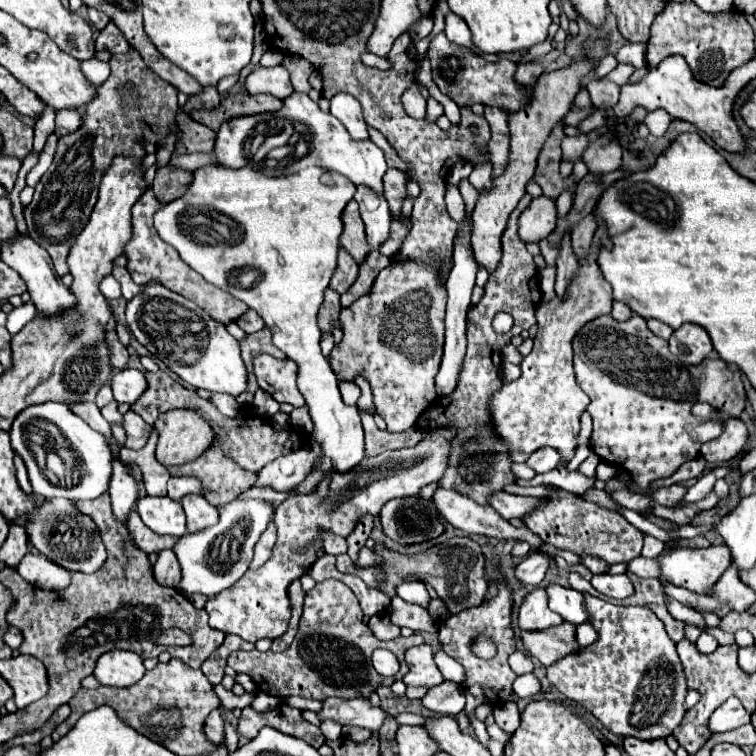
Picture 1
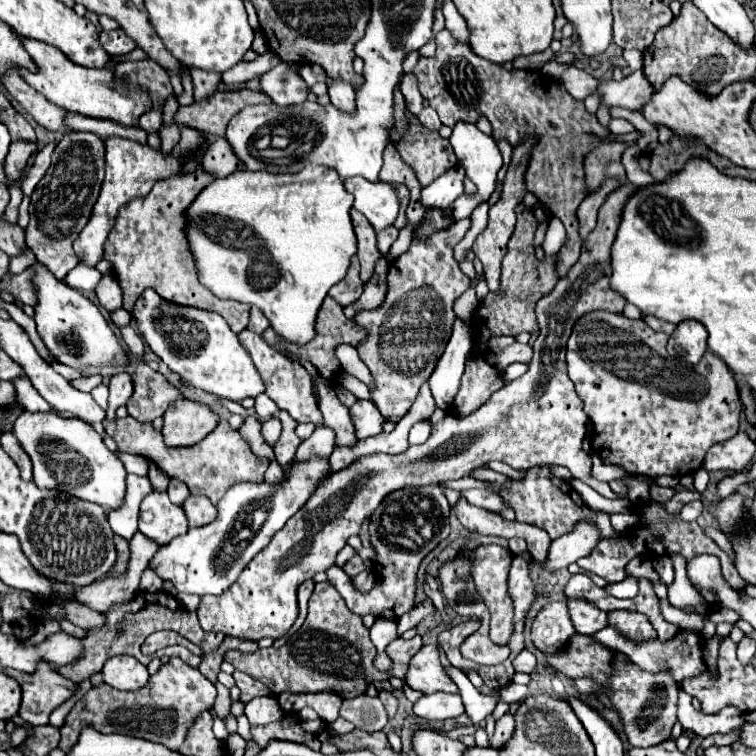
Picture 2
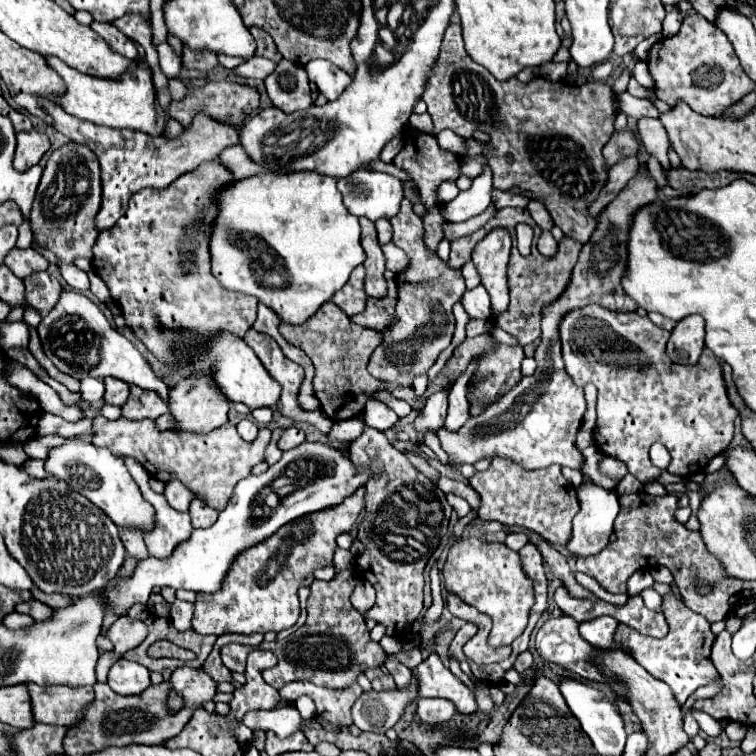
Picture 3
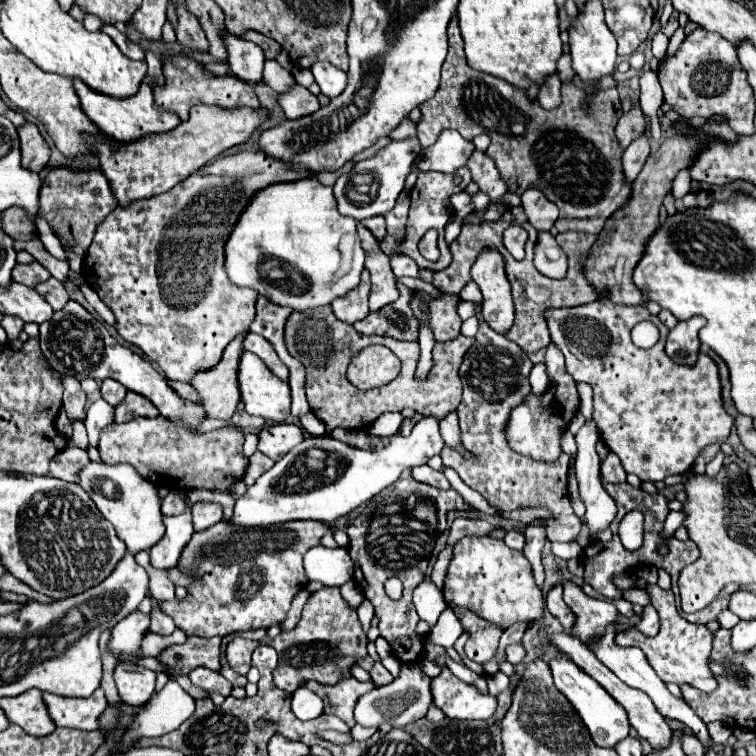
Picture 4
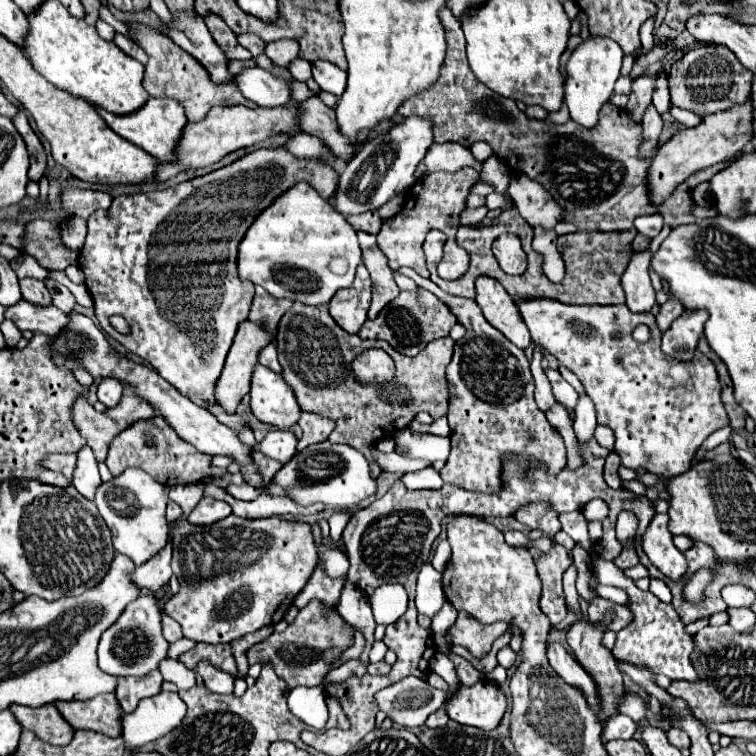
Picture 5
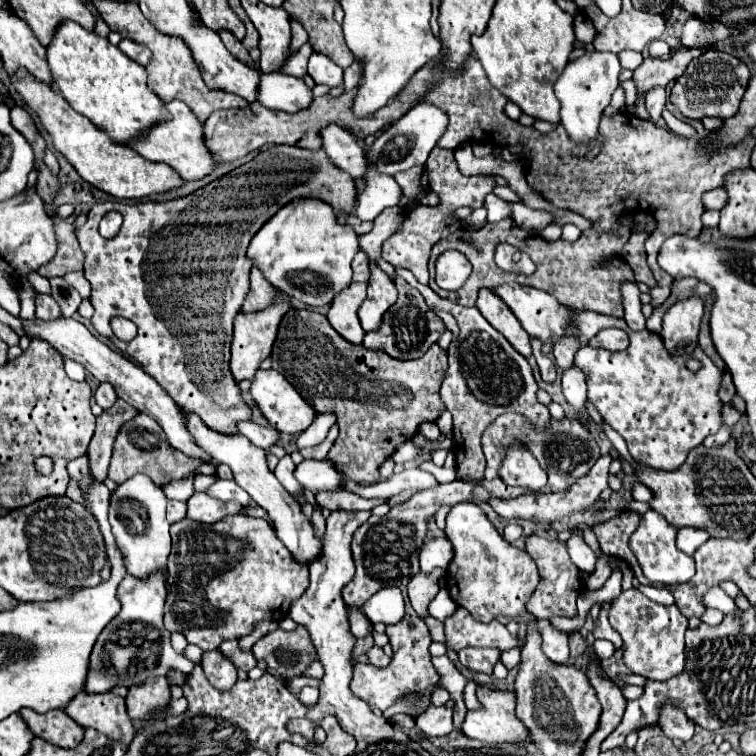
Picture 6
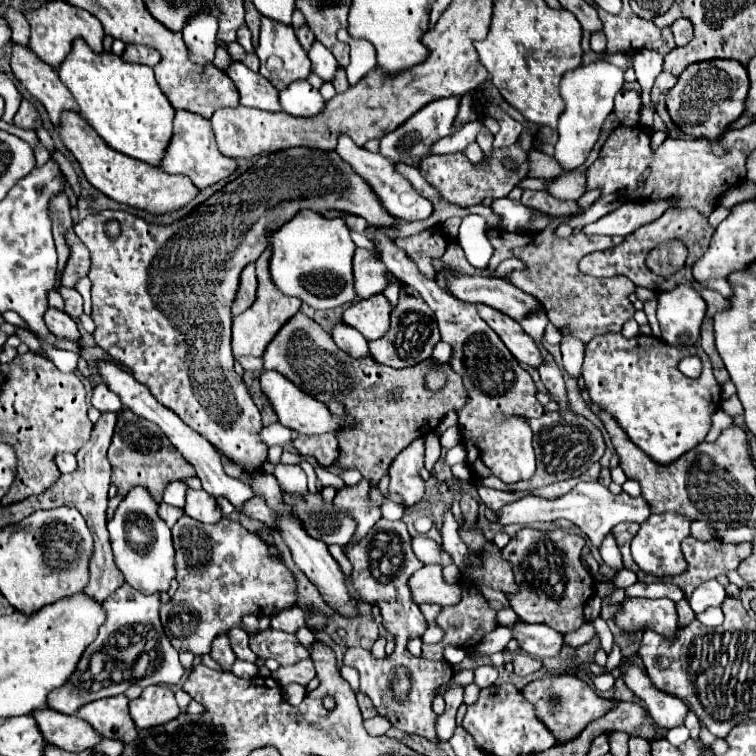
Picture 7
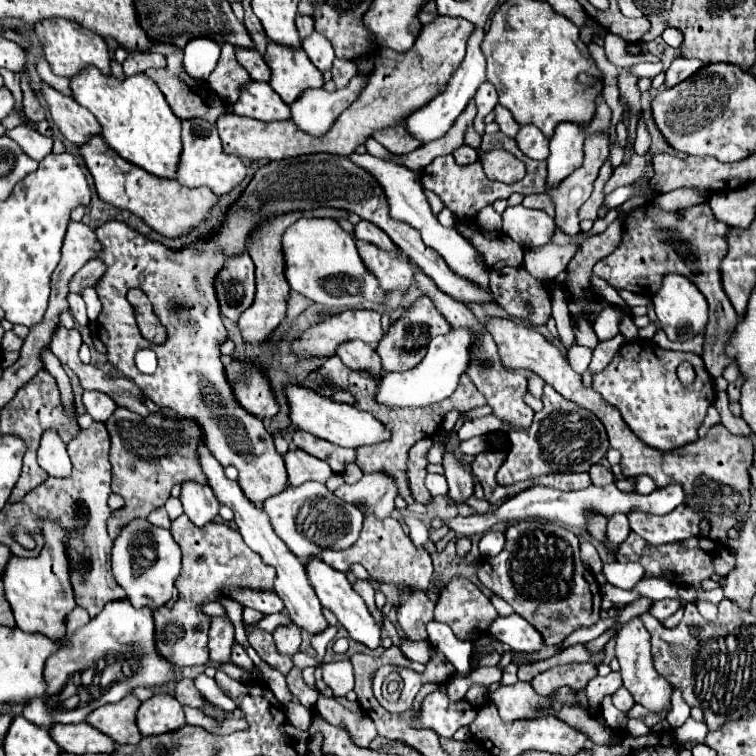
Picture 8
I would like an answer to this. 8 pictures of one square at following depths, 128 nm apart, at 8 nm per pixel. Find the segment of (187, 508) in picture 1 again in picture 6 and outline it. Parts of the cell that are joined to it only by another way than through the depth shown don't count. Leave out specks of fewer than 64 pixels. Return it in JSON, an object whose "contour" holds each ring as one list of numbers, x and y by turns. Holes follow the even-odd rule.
{"contour":[[196,492,188,500,188,518,196,520,196,522,214,524,214,522,218,522,230,514,238,514,238,512,242,512,242,506,238,502,222,502,222,500,206,496,204,492]]}

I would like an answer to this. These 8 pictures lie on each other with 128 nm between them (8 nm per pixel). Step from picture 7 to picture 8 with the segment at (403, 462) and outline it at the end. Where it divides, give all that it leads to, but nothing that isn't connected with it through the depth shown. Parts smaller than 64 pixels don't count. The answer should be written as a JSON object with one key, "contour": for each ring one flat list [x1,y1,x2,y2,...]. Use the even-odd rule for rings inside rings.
{"contour":[[424,438,424,440,418,440,410,452,408,452,408,484,410,484,410,492,414,496,416,502,422,502,426,504,432,496,428,492,428,488,424,486,424,476,426,476,426,452,428,448,432,446,432,440,430,438]]}

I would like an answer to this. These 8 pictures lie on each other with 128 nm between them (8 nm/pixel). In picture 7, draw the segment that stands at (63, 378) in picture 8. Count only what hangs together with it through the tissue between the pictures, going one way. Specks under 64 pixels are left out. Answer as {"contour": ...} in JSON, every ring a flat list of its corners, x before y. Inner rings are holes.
{"contour":[[16,326,16,336,18,336,18,338,20,338,32,352,40,352,40,350,42,350,42,346,38,344,38,338,36,338,30,330]]}

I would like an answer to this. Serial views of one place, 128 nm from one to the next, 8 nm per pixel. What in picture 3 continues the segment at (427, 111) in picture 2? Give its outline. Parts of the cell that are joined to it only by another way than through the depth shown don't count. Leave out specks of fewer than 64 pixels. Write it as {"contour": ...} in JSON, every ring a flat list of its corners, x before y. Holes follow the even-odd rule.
{"contour":[[424,112,424,114,412,114,412,116,410,116,410,124,412,124,414,128,422,130,422,132,432,130,432,118,430,118,428,112]]}

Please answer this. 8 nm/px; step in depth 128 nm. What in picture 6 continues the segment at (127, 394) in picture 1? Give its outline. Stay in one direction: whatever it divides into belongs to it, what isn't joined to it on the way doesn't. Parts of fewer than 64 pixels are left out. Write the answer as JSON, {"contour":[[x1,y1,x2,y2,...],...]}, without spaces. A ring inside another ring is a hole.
{"contour":[[102,382,100,386,98,386,98,390,96,390,96,394,94,394,94,398,96,398,96,402,98,402,98,406,102,408,102,410,108,410,114,402,116,402,116,390,114,390,114,386,112,384,108,384,108,382]]}

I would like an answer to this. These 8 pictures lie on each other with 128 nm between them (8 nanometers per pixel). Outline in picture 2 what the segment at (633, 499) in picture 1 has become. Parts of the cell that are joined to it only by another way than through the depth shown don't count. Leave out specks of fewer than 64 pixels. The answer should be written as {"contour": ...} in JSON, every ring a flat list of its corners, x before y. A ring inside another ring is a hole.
{"contour":[[624,184,618,190,610,192,606,202,600,206,598,212,598,224,582,244,582,254,580,260,570,268,566,278,562,278,556,288,538,300,536,304,536,318,540,324,538,338,534,342,534,358,528,364,528,372,512,382,506,382,498,392,490,396,486,404,482,404,478,410,474,410,466,418,456,418,450,416,448,410,436,410,430,418,432,422,432,434,430,438,420,444,420,446,410,446,402,454,372,454,354,460,350,466,330,474,318,488,316,492,308,498,308,502,284,524,280,532,276,532,270,540,270,544,254,556,254,560,246,566,246,572,220,596,202,596,200,606,198,606,198,618,200,626,206,632,222,632,226,636,236,636,236,638,246,638,258,642,260,638,282,638,288,634,290,626,294,624,298,616,298,602,296,602,296,588,302,584,302,580,310,580,316,572,328,570,334,560,338,550,346,544,346,540,354,534,360,532,362,522,380,506,380,502,400,490,400,488,420,488,428,484,440,484,446,480,458,480,468,476,474,468,490,462,490,460,502,460,508,466,516,470,530,470,534,466,542,464,560,464,566,466,572,476,578,480,586,482,590,488,594,488,598,494,606,498,620,498,620,494,612,492,606,482,598,482,590,478,590,456,582,450,582,440,586,432,586,422,588,416,584,414,584,404,580,396,576,394,576,388,572,380,568,378,566,370,566,342,570,338,570,332,574,324,578,322,580,316,594,312,594,310,606,310,606,312,622,312,624,300,622,296,614,294,608,284,608,274,610,270,610,248,616,238,616,230,620,224,620,214,622,214,622,204,626,202,626,196,634,192,636,188,632,184]]}

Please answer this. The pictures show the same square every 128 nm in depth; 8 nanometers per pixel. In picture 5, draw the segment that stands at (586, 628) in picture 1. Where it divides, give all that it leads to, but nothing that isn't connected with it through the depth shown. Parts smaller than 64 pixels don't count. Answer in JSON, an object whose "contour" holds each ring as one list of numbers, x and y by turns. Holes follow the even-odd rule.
{"contour":[[594,560,596,562,596,572,598,572,598,580,600,584,610,584,616,588,626,590,629,602,628,607,634,615,634,620,618,632,616,644,612,648,614,658,622,658,622,660,630,660,632,664,646,664,652,672,656,674,664,674,670,680,688,680,688,682,698,682,698,674,692,666,690,654,696,648,694,636,690,636,686,632,684,622,680,620,678,612,674,610,672,604,666,602,653,601,658,600,650,590,640,590,632,578,628,578,624,574,624,570,620,570,618,566,614,566,612,562,604,562,604,560]]}

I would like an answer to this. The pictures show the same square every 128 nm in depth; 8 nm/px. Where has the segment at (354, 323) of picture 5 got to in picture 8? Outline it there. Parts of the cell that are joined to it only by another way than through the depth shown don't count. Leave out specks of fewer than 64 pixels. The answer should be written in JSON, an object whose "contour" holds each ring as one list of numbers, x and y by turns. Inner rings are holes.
{"contour":[[356,242,358,254,366,266,366,270,382,284,382,290,392,292,392,290,404,290,412,284,412,268,408,264,408,258,402,254,390,254,382,252,374,244,368,242],[346,340,336,348,336,354,352,370,368,370,372,374,382,374,382,366,374,348,362,340]]}

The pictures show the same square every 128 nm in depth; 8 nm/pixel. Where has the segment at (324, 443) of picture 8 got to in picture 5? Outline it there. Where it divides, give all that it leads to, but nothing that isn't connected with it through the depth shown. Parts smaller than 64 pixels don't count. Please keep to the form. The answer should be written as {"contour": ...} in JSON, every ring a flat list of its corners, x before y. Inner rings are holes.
{"contour":[[302,412,300,420,298,420,304,436,298,440,298,450,300,448,308,448,310,444,318,444,328,440,330,432,334,430,334,422,330,422,324,416,312,414,312,412]]}

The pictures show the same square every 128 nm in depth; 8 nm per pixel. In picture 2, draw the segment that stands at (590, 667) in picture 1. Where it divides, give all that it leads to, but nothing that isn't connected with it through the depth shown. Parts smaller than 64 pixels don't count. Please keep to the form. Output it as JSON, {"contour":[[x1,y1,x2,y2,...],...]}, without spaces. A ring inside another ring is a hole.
{"contour":[[612,610,612,612,608,612,608,626,616,628,624,638,628,638,636,644,650,642,650,640,658,638,658,634,652,628,652,624,648,622,648,618,642,616,640,612],[614,652,612,674,608,678,608,684,598,684,594,678,576,678,572,682,580,690,580,694,586,694,586,688,602,690,602,694,608,700,608,706,612,706,620,714,630,746,648,748,648,746,660,744,662,740,670,736,670,730,676,722,678,692,680,692,670,670,664,668,660,672,648,672,640,668,638,664,634,664,624,652]]}

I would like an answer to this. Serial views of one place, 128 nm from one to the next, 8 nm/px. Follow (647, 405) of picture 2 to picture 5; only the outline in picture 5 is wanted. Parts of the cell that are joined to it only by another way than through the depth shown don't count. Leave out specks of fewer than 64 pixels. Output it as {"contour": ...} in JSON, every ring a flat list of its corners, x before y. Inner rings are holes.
{"contour":[[520,300,518,310,532,334,532,340,544,346,560,364,578,376,584,384,586,394,592,398,598,414,598,424,608,426,614,436,614,452,620,456,622,466,638,470,646,468,648,472,664,478,678,476,690,468,690,460,696,448,716,430,730,424,730,418,720,400,720,382,714,364,696,350,694,360,678,362,674,360,674,378,672,378,672,358,668,358,662,348,662,332,656,324,652,312,632,312,626,304,614,306,570,306,554,300],[640,324,648,324,652,330,650,342,640,346,632,338,632,330]]}

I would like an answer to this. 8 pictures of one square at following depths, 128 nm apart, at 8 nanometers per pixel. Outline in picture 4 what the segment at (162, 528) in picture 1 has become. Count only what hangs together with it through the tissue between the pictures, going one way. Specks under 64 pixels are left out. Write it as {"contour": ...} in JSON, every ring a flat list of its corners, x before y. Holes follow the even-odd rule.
{"contour":[[190,508,180,516,164,516,164,526,166,534,156,546,150,548,150,562,154,568,172,568,178,564,182,550,194,534]]}

